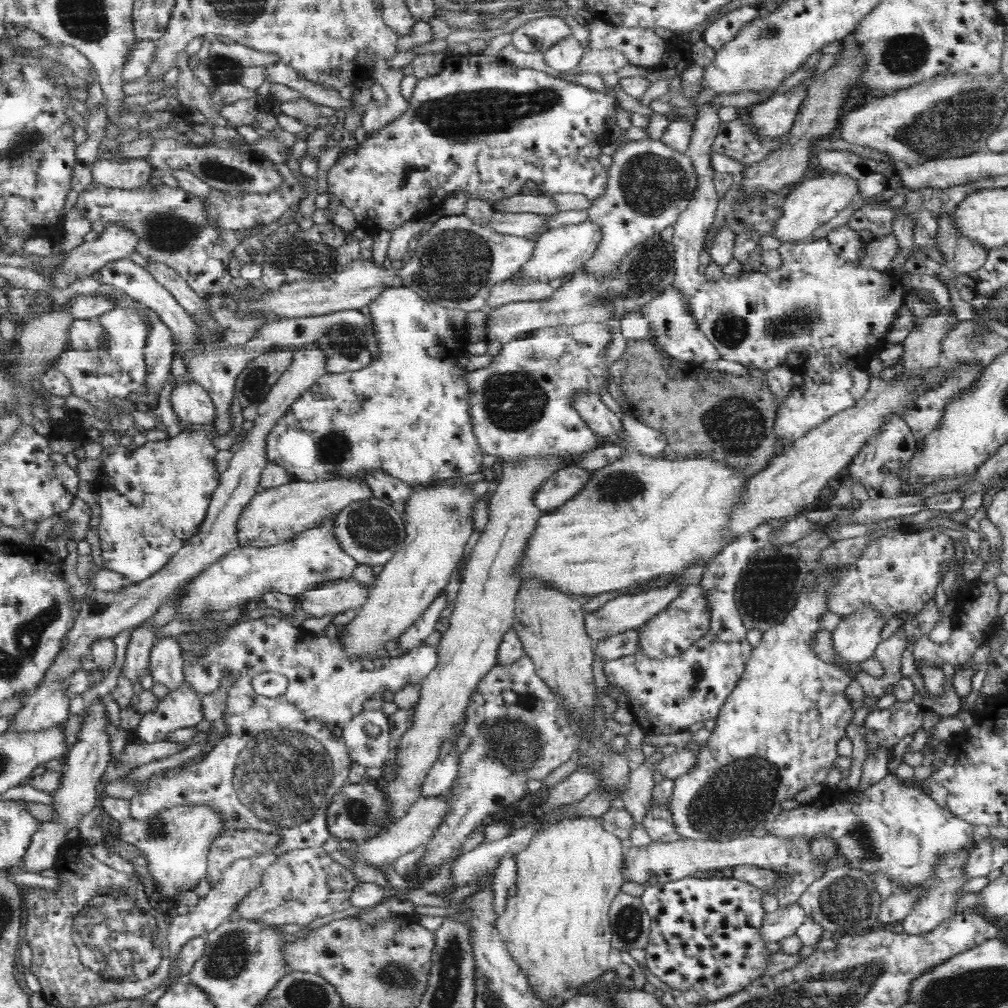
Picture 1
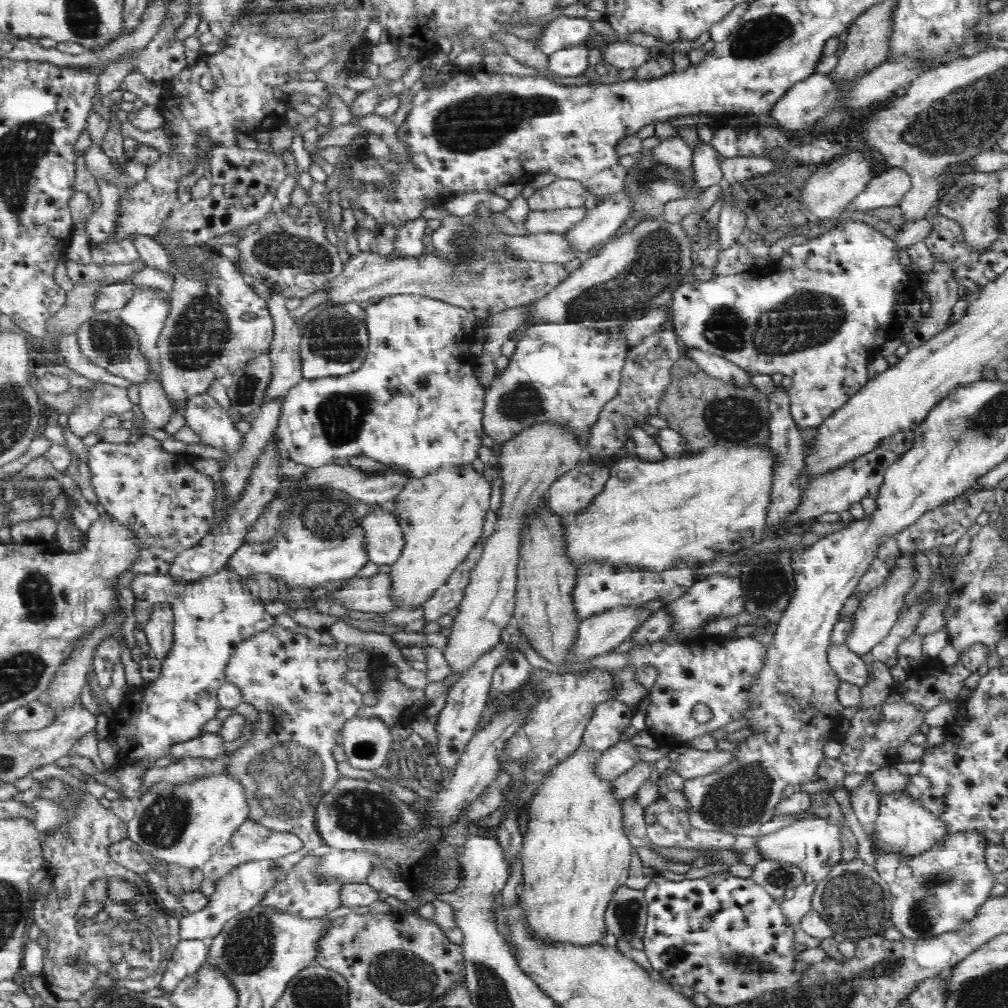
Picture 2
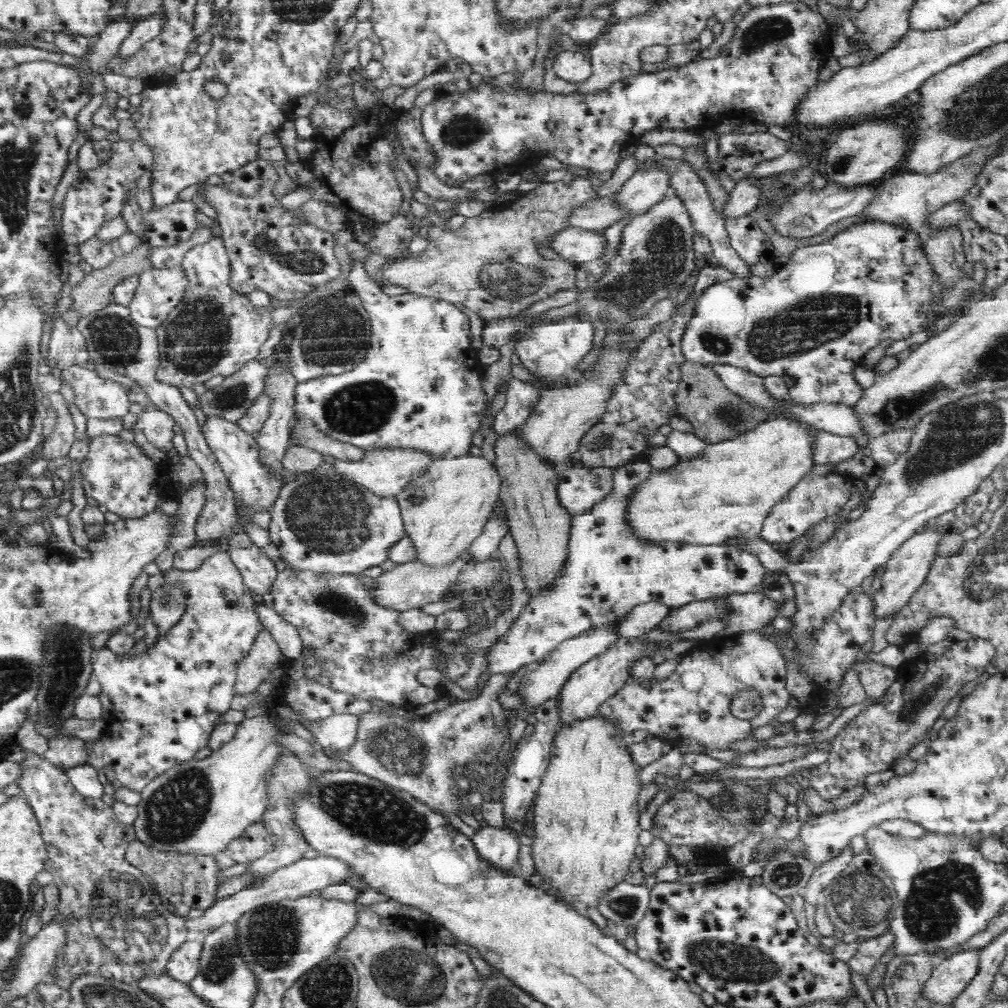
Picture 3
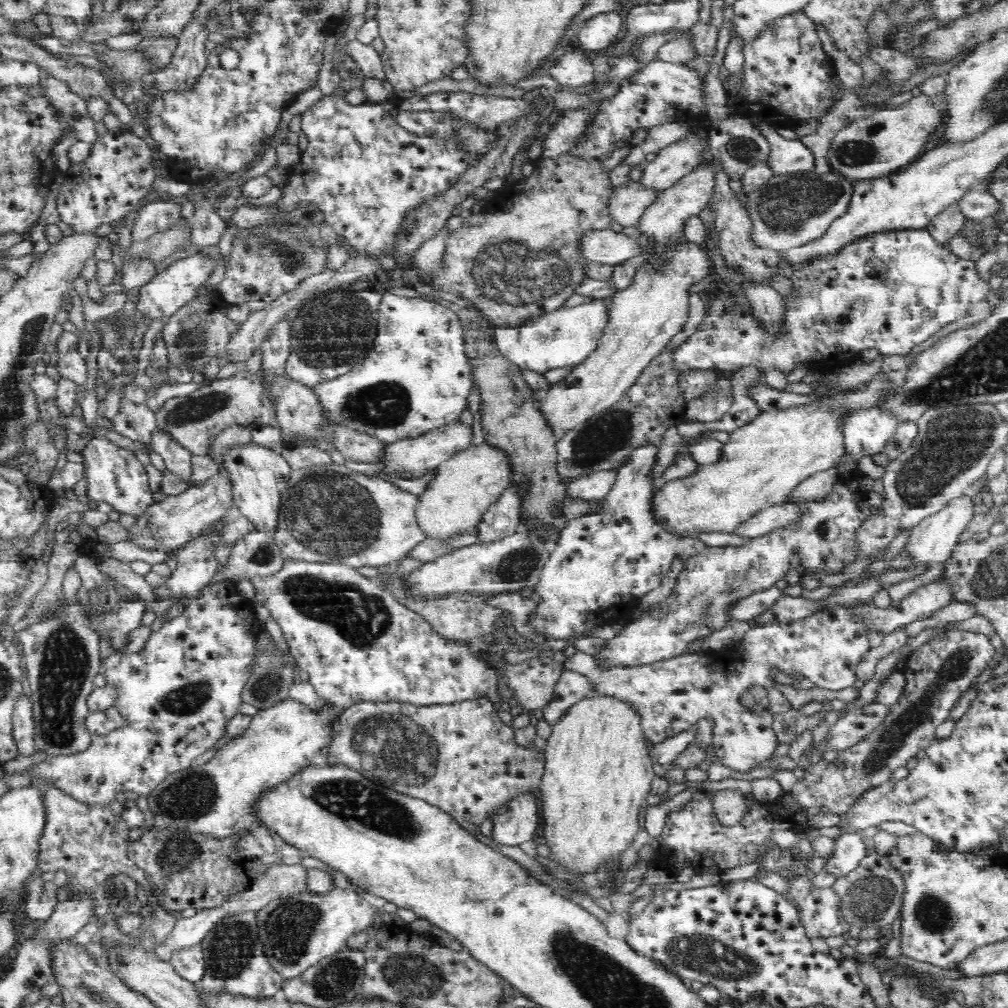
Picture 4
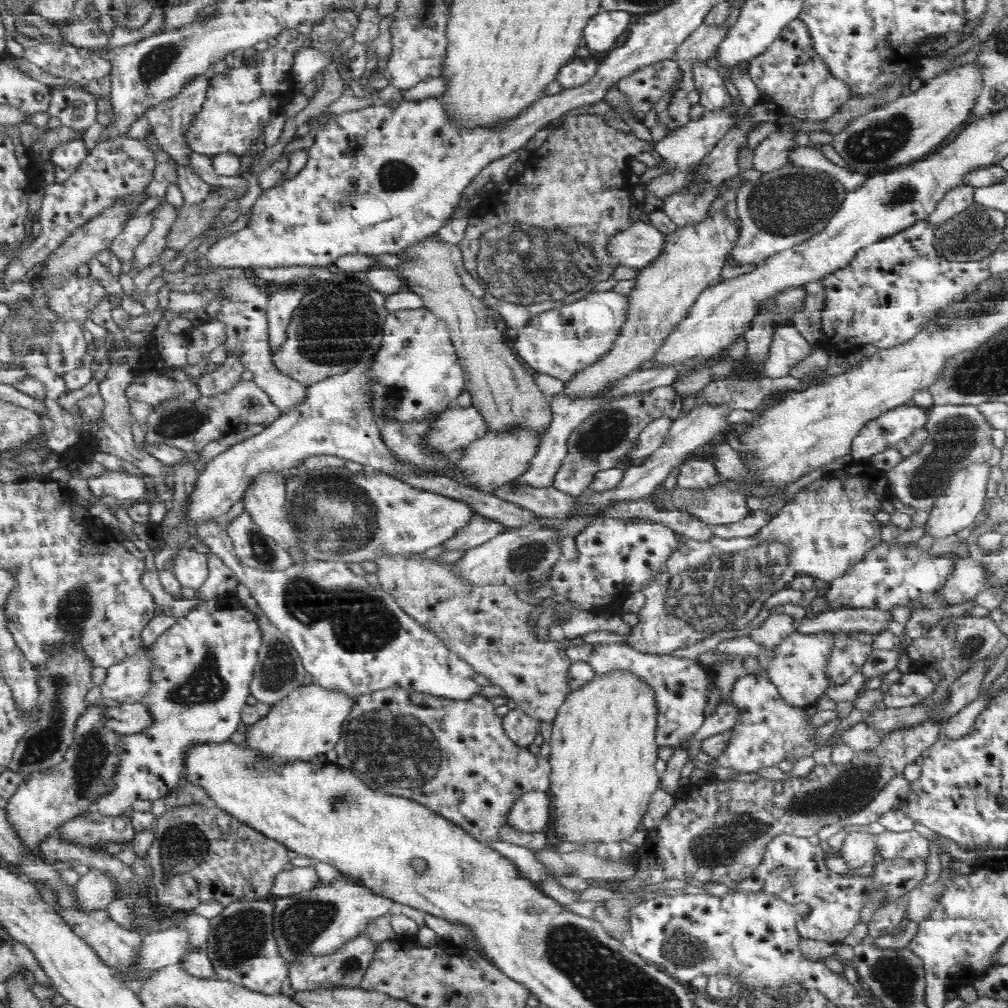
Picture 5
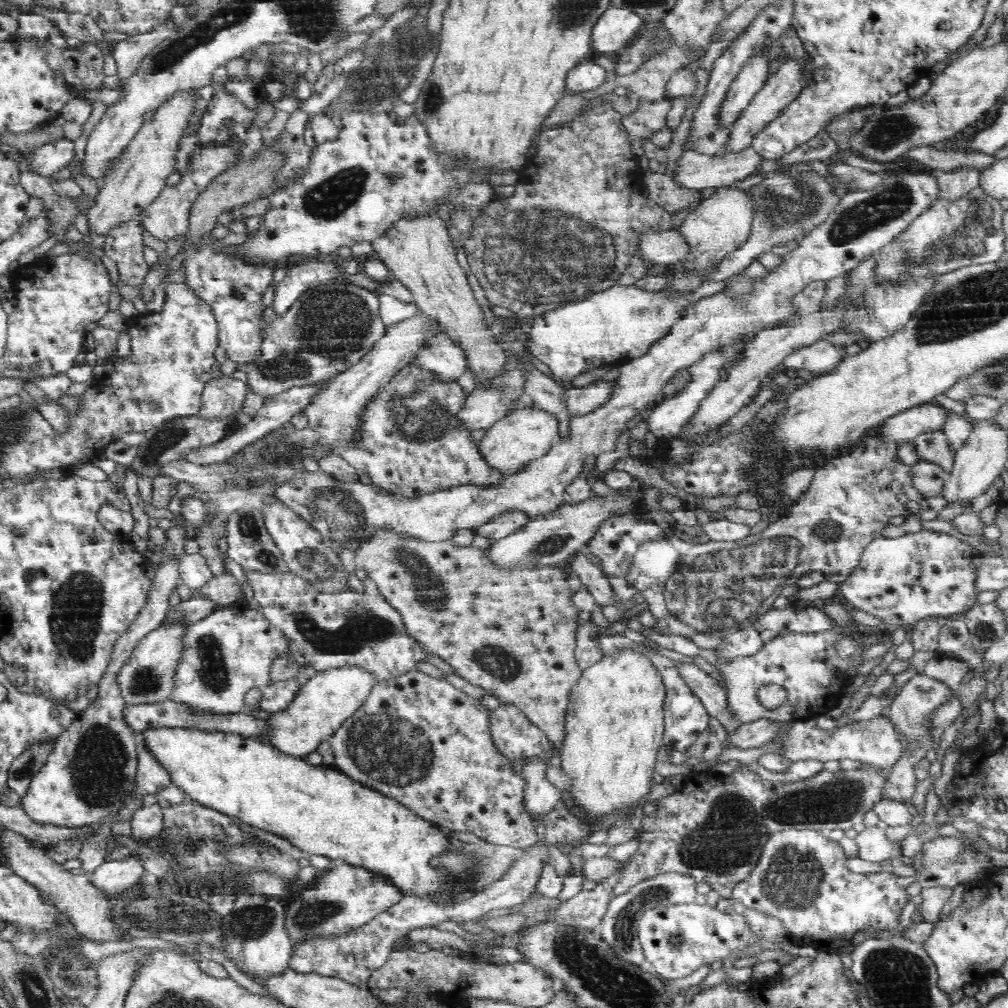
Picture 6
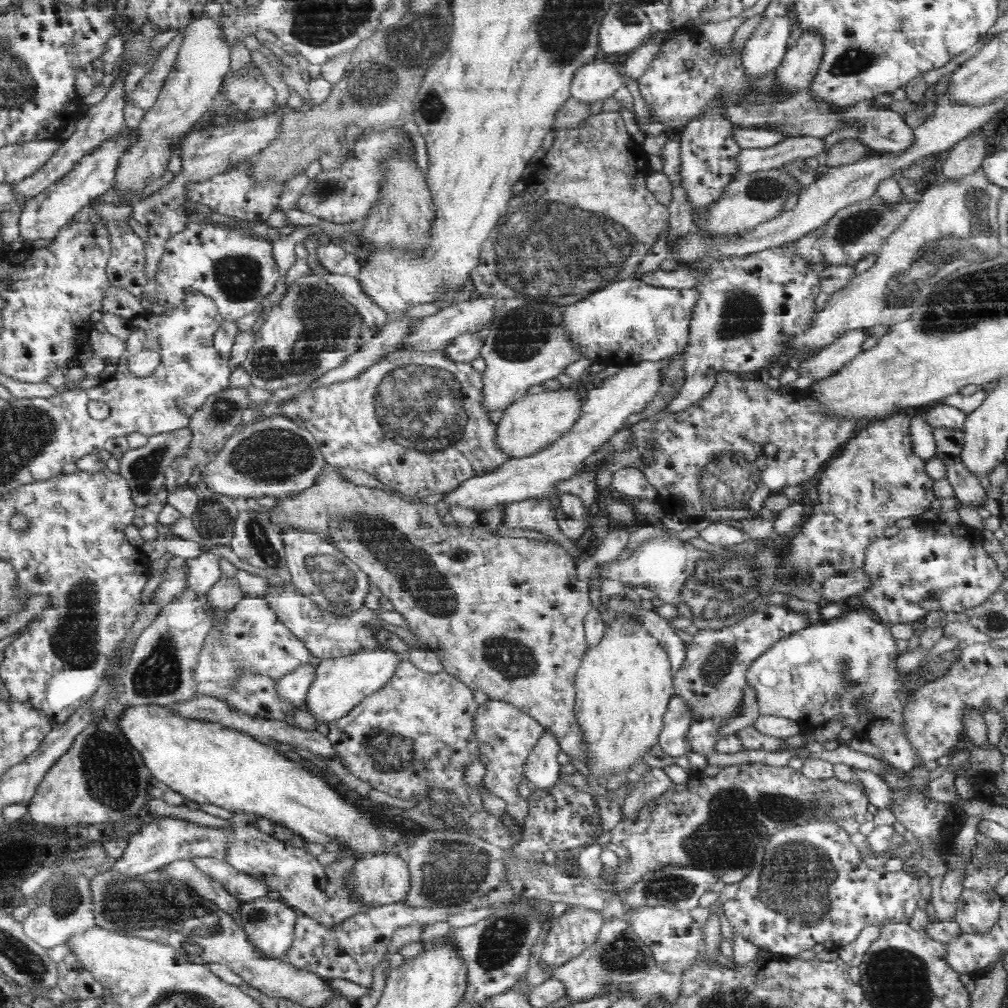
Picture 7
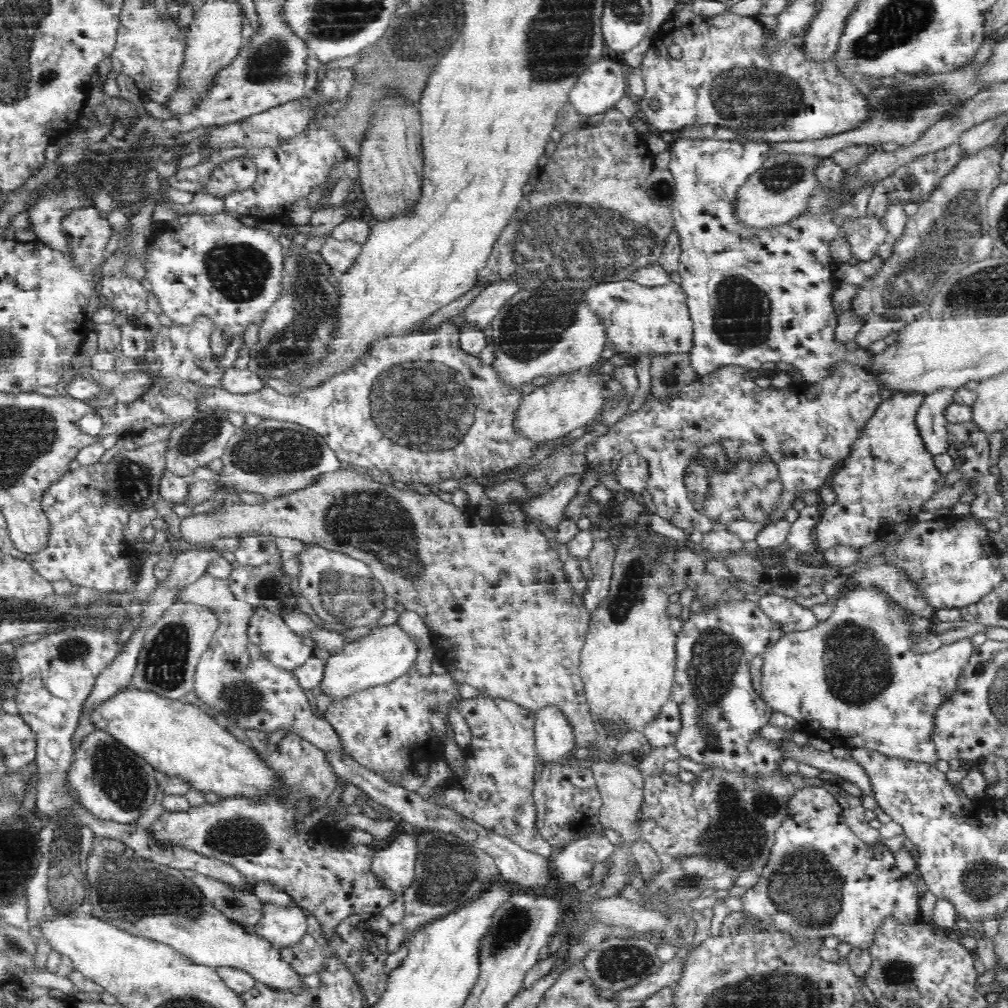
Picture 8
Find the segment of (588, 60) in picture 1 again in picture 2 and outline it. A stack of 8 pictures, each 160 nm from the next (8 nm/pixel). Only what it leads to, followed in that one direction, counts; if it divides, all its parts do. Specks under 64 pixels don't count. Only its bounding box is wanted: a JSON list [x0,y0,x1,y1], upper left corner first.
[600,42,652,69]

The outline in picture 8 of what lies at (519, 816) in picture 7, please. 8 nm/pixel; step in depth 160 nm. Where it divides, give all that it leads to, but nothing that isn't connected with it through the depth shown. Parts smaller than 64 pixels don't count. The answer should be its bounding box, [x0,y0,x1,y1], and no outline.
[435,693,552,859]

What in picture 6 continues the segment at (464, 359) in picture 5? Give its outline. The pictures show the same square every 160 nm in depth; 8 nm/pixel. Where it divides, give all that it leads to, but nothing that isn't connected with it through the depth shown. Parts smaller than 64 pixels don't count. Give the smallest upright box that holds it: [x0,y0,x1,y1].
[371,208,505,380]

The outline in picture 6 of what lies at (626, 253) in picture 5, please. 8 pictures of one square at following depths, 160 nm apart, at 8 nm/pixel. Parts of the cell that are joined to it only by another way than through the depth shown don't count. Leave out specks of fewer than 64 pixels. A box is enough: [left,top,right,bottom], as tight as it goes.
[637,228,692,266]

